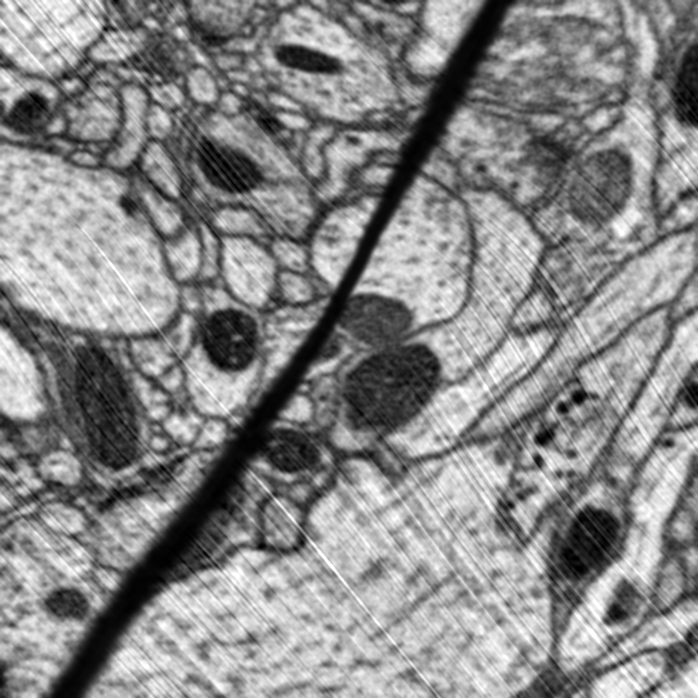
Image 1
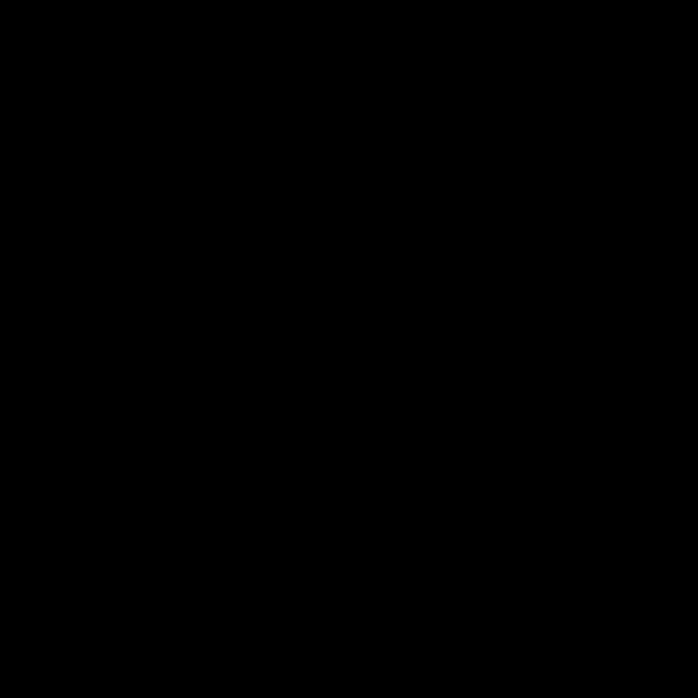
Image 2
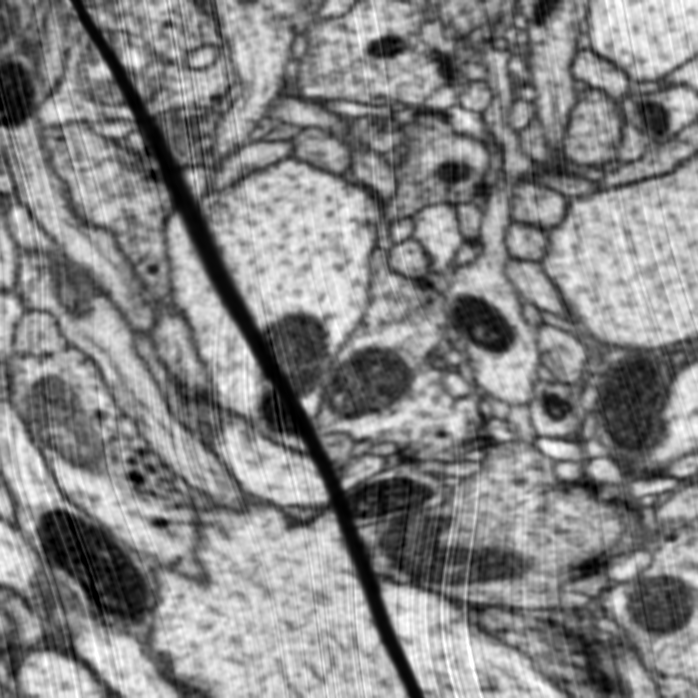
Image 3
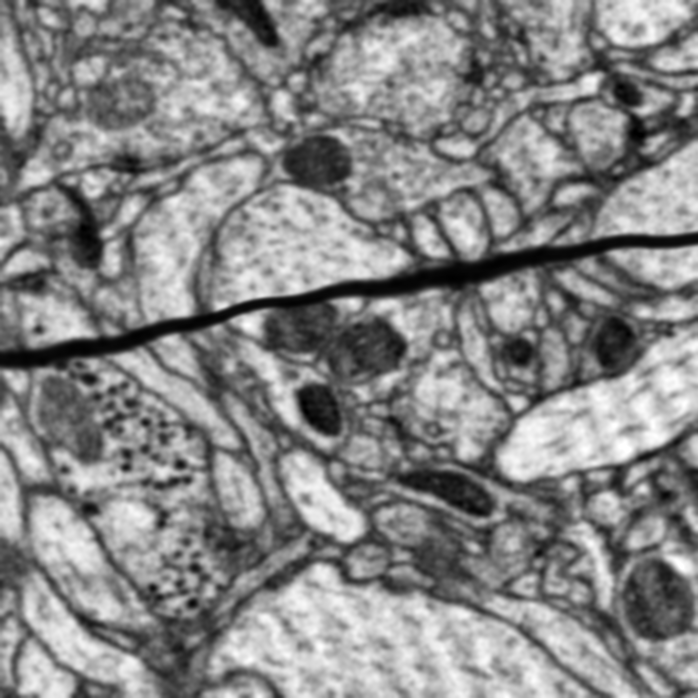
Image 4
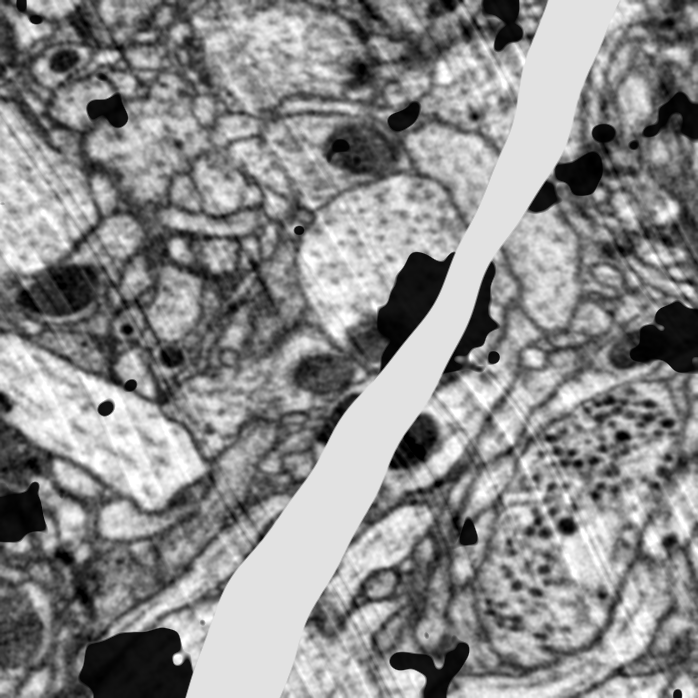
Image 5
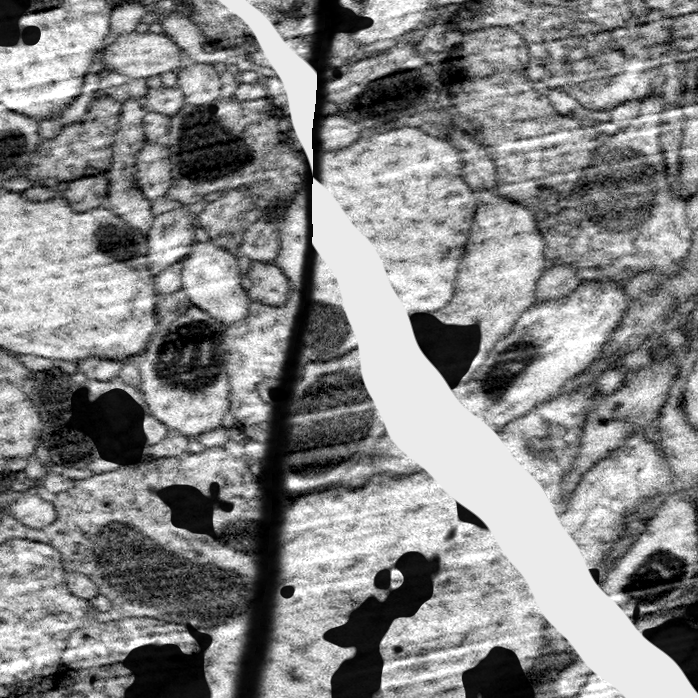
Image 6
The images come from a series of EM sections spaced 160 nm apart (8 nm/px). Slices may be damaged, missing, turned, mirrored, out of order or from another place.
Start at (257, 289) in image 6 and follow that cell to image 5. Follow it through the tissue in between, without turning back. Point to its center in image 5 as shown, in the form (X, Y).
(218, 256)

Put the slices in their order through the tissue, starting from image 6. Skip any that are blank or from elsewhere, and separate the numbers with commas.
6, 1, 3, 4, 5

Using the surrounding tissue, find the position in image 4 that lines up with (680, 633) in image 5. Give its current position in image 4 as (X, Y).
(39, 597)

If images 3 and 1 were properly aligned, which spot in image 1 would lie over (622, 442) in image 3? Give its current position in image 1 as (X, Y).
(123, 445)

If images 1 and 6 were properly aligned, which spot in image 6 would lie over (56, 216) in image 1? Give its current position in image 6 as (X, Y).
(29, 257)

